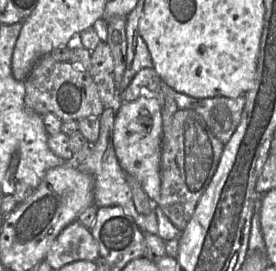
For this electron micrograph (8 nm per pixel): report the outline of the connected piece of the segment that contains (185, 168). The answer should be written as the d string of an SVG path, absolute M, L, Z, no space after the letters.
M178 109L169 126L163 127L161 191L157 202L163 213L182 232L190 221L200 197L209 186L224 150L202 116L194 110Z

